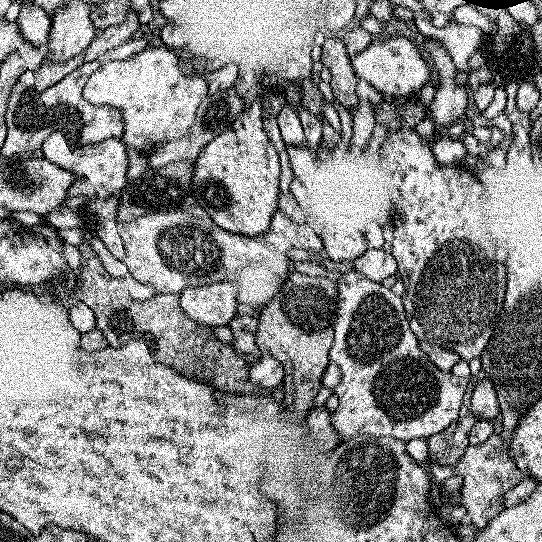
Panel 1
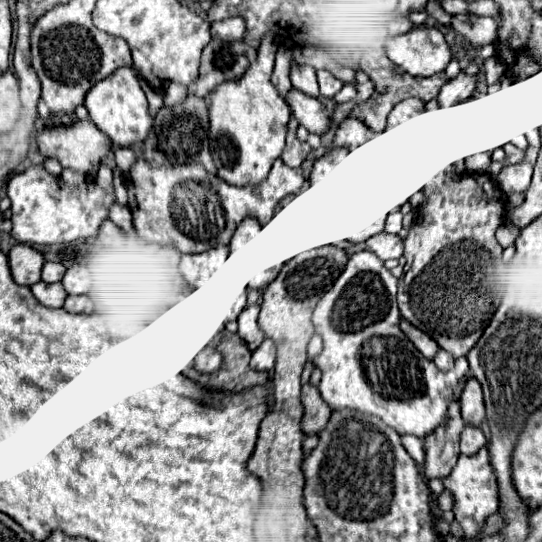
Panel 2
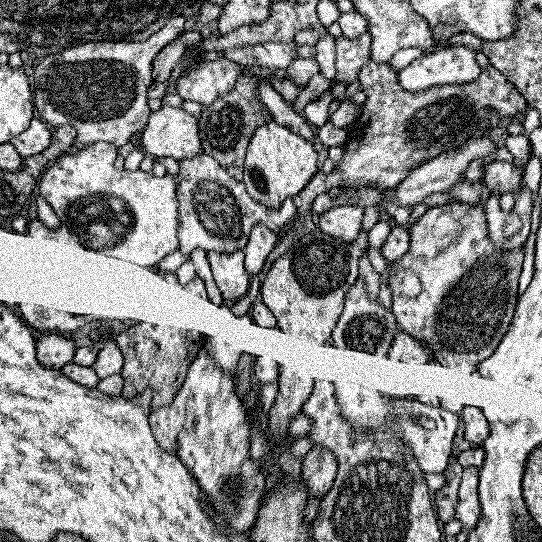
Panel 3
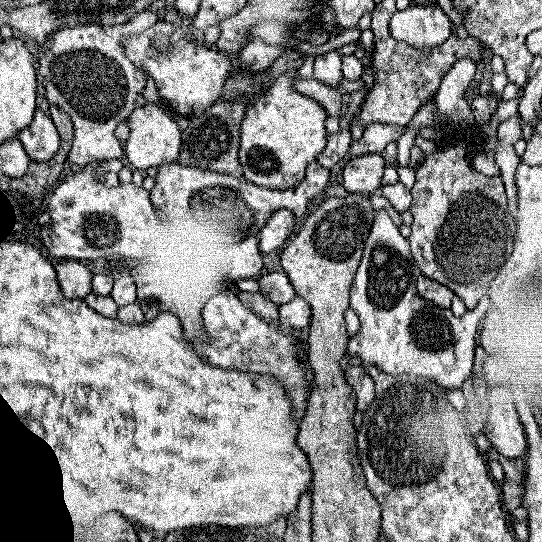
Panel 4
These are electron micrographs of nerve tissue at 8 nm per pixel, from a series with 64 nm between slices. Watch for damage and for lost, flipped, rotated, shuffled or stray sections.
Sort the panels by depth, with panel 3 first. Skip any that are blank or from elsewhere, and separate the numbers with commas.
3, 4, 2, 1

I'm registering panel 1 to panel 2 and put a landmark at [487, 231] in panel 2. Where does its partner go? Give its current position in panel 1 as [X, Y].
[473, 231]

